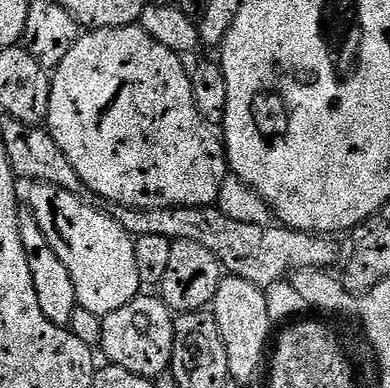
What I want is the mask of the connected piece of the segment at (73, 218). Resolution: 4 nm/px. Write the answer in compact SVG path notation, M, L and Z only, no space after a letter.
M47 183L29 189L28 210L36 217L40 229L44 229L48 245L56 249L56 257L64 261L64 269L68 269L68 277L76 285L78 306L104 317L138 298L143 285L136 269L132 236L105 210L97 211L92 204L85 203L82 195L73 195L68 189Z

